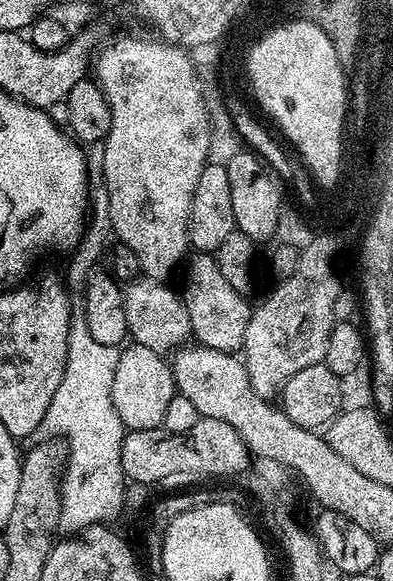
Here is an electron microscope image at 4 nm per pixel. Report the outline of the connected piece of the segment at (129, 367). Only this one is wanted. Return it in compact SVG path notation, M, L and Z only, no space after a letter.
M137 342L131 346L121 350L118 369L114 369L112 404L128 431L157 429L166 417L166 405L170 405L173 395L177 394L175 377L169 360L161 352L146 349Z

